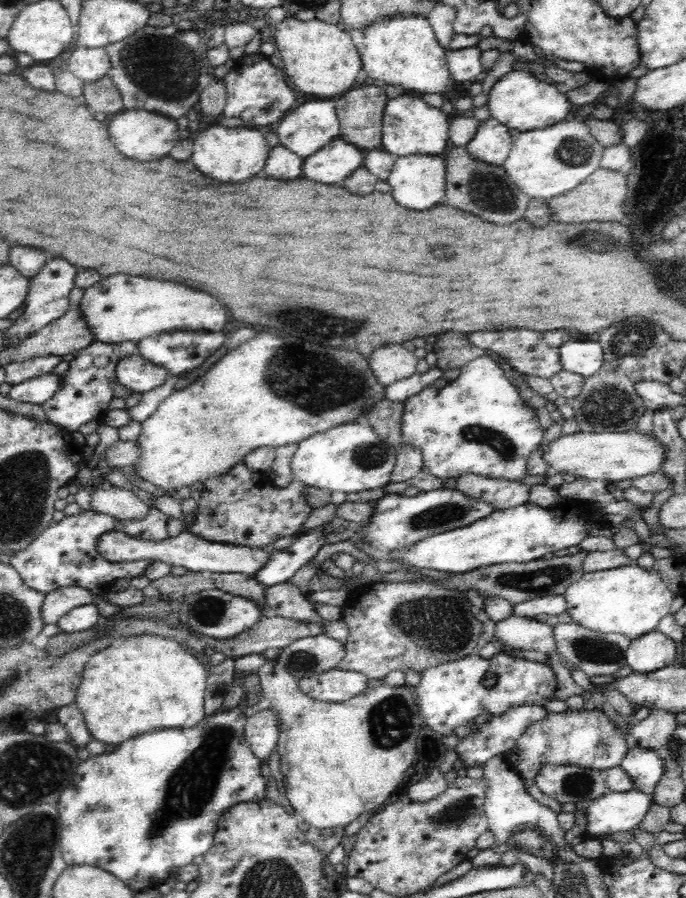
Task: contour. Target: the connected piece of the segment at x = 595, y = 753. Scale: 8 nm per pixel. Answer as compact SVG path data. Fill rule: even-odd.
M570 708L566 712L548 714L533 722L524 730L516 745L504 754L504 758L526 779L534 779L540 770L550 763L574 764L606 772L608 769L619 767L626 752L629 751L626 738L628 734L622 728L618 728L604 712Z

